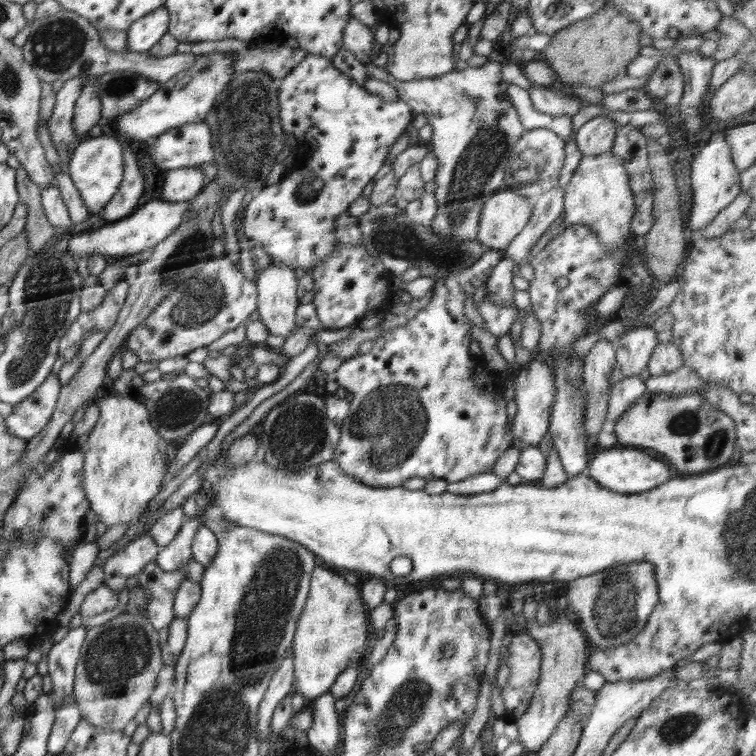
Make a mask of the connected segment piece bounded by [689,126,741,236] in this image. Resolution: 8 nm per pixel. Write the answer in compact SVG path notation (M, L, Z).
M721 126L720 130L710 137L710 141L698 151L691 165L693 201L689 228L695 236L699 236L700 229L706 227L706 223L712 221L718 212L722 212L722 209L726 208L741 192L739 172L734 166L730 145L726 143L725 138L725 127Z

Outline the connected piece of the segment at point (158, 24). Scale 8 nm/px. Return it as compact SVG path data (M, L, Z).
M162 5L132 23L128 33L128 50L144 52L150 50L162 36L168 33L170 11Z

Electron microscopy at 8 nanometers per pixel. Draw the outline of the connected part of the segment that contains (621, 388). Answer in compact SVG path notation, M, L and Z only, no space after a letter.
M628 376L618 380L610 390L605 423L616 423L617 419L632 407L644 392L645 384L640 376Z

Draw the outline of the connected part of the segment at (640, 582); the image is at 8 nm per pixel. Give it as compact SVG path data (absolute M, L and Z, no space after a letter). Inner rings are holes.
M652 563L616 564L594 574L569 581L564 604L579 616L578 626L591 649L611 649L634 639L658 604L660 593Z

